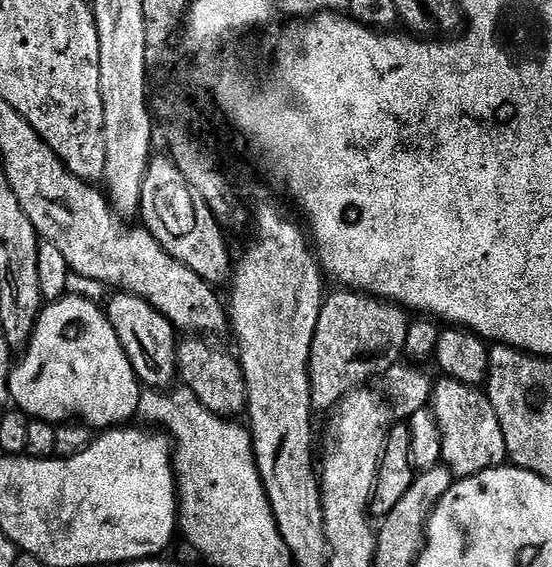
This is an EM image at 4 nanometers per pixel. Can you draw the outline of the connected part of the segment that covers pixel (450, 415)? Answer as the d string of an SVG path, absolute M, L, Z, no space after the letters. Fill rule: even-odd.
M443 377L440 380L431 388L429 409L441 429L443 463L459 479L468 479L490 467L504 466L508 462L505 433L501 433L501 421L497 421L486 390L470 387L456 379Z

